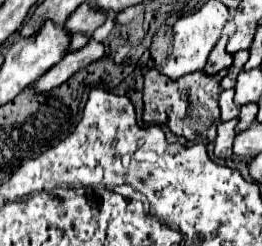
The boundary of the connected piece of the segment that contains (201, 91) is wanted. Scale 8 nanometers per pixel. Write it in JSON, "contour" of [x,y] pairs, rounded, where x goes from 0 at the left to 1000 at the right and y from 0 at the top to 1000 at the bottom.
{"contour":[[[576,276],[553,301],[553,358],[546,358],[546,488],[561,504],[599,512],[645,512],[645,528],[676,553],[706,553],[714,569],[752,569],[760,553],[782,553],[782,537],[828,496],[836,480],[836,374],[844,374],[844,325],[866,301],[866,285],[844,285],[828,309],[798,309],[782,293],[737,293],[706,301],[698,317],[653,325],[630,301],[615,301],[599,276]]]}

